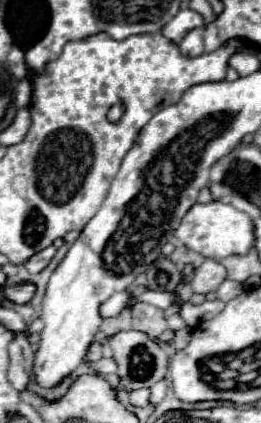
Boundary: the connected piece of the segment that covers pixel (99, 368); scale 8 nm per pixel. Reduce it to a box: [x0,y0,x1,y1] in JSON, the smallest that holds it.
[91,358,117,376]

